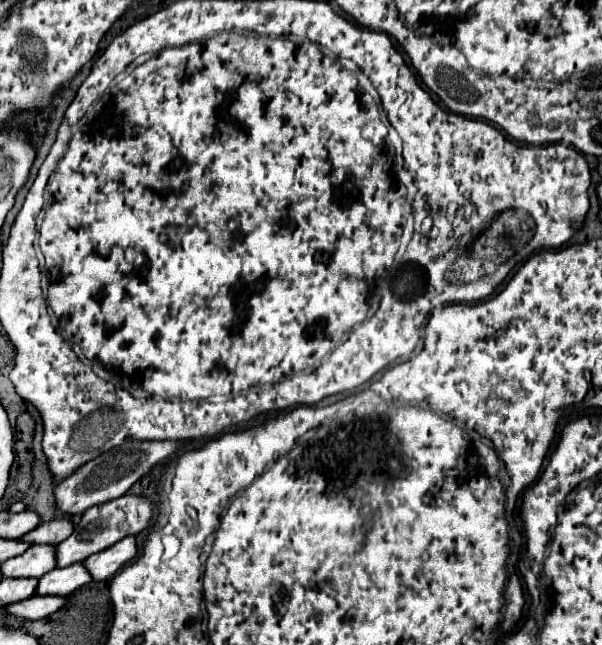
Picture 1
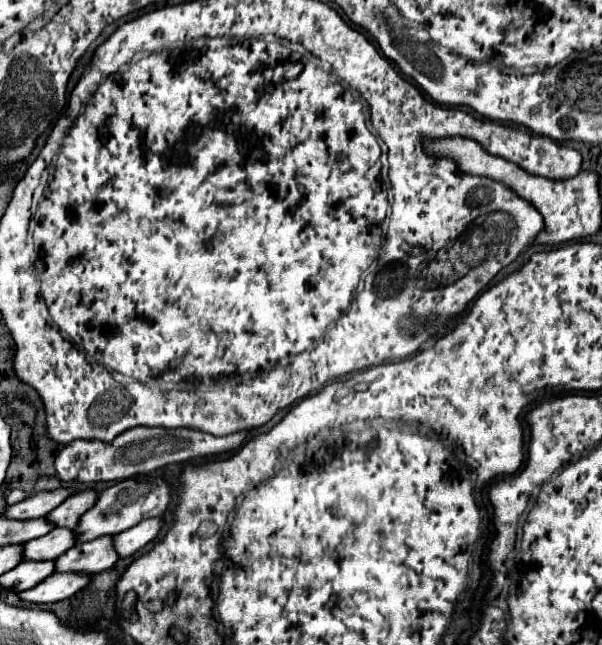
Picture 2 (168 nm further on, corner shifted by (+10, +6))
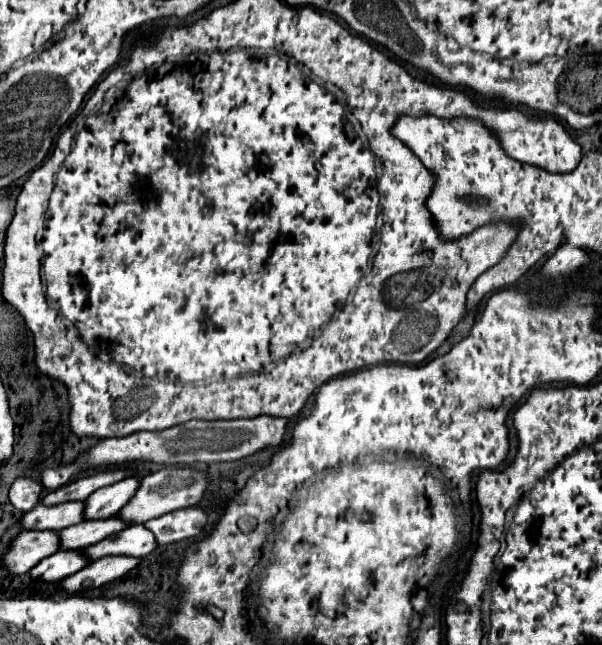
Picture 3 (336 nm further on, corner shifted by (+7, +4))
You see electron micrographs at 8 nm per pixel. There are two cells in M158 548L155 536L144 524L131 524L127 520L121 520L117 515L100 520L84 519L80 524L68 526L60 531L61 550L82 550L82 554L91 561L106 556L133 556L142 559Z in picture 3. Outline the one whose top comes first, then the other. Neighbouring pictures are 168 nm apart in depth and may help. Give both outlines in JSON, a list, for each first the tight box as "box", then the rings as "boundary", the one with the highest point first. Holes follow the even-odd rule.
[{"box":[60,515,132,550],"boundary":[[[117,515],[100,520],[84,519],[80,524],[68,526],[60,531],[60,549],[83,550],[83,548],[88,548],[108,536],[118,534],[121,530],[129,528],[130,525],[132,524],[127,520],[121,520]]]},{"box":[82,524,159,561],"boundary":[[[132,524],[118,534],[83,548],[82,554],[91,561],[106,556],[133,556],[142,559],[158,548],[159,544],[155,536],[144,524]]]}]

